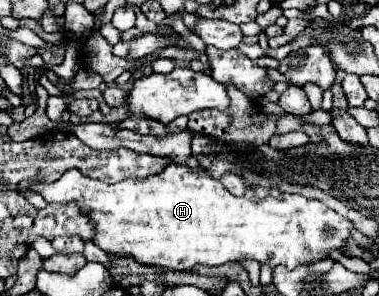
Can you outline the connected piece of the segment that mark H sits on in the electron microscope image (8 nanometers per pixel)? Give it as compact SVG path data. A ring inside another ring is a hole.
M171 162L161 174L153 174L149 178L127 178L117 184L105 184L93 178L83 176L79 170L67 170L53 184L31 184L25 190L37 192L45 198L47 204L69 204L75 202L81 212L85 212L95 224L97 232L91 238L101 250L109 252L117 258L135 258L145 266L159 266L163 270L189 270L197 264L203 266L221 266L225 262L235 262L241 258L253 258L259 264L269 264L271 268L283 264L289 270L301 264L311 264L321 258L329 250L339 250L345 246L349 238L349 230L353 224L339 216L335 210L327 208L319 200L309 200L299 194L283 194L283 200L273 196L253 202L249 196L233 196L229 194L217 178L211 178L205 170L189 172L187 166Z

